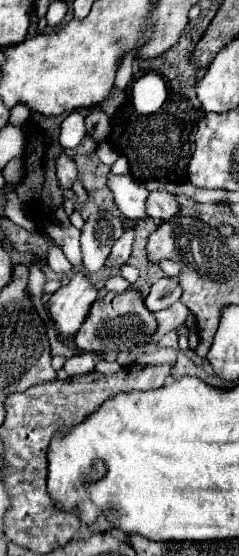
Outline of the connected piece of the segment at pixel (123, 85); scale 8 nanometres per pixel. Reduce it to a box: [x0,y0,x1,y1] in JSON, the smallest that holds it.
[114,49,137,90]

